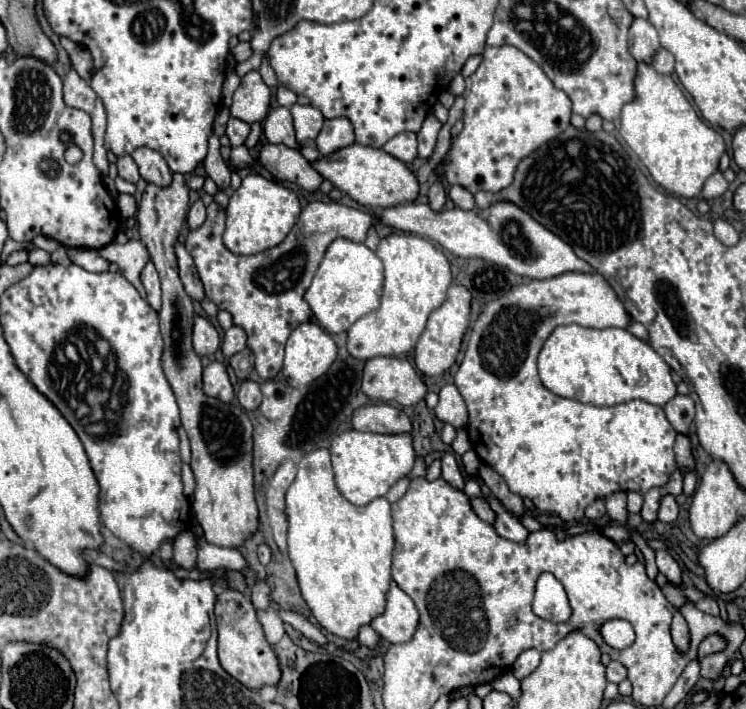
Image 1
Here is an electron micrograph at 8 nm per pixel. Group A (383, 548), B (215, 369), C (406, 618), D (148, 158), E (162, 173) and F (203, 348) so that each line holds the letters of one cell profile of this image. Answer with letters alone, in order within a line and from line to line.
A
B
C
D E
F

